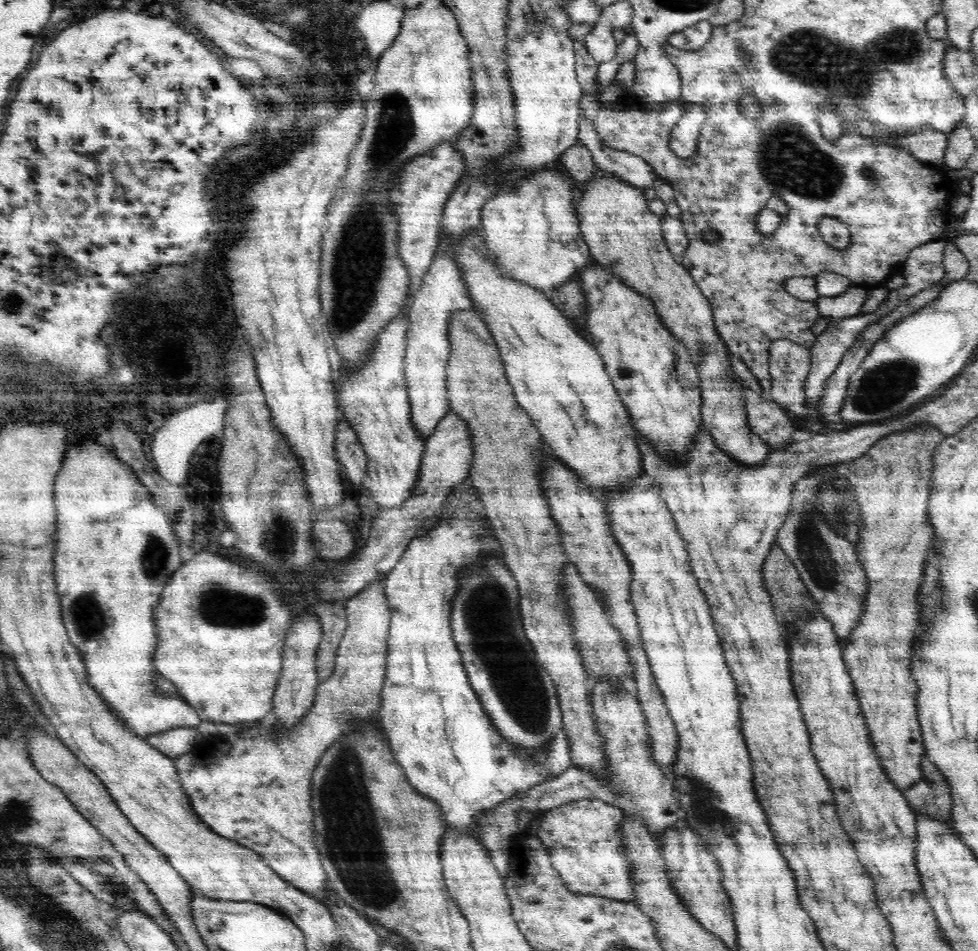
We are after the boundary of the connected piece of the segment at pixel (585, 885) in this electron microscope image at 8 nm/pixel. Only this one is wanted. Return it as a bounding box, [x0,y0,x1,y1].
[535,799,634,902]

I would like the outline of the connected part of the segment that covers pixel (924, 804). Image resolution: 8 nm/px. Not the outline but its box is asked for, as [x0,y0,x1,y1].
[903,755,952,823]

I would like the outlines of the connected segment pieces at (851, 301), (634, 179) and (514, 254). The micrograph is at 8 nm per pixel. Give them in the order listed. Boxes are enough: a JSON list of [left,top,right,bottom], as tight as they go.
[[816,286,868,318],[578,115,659,189],[481,169,592,291]]

